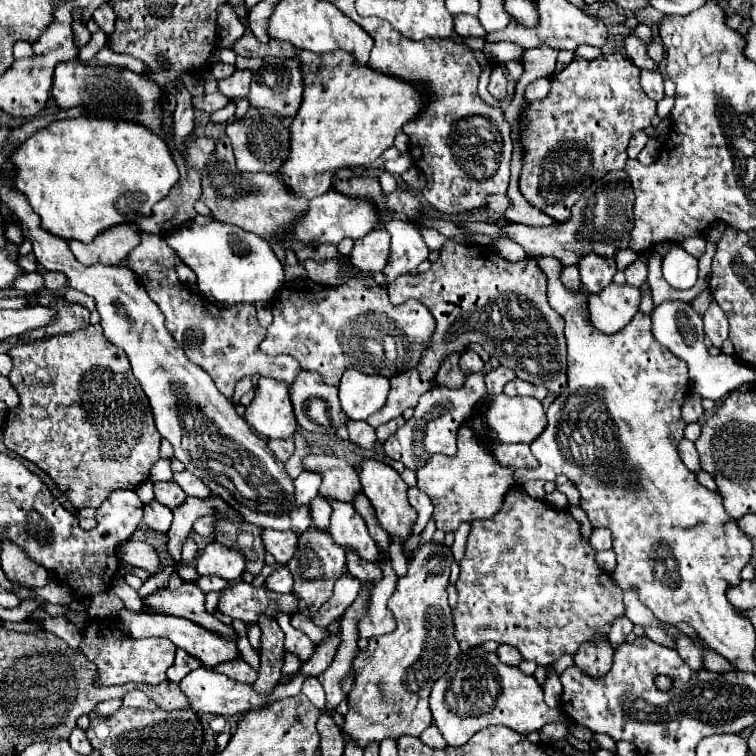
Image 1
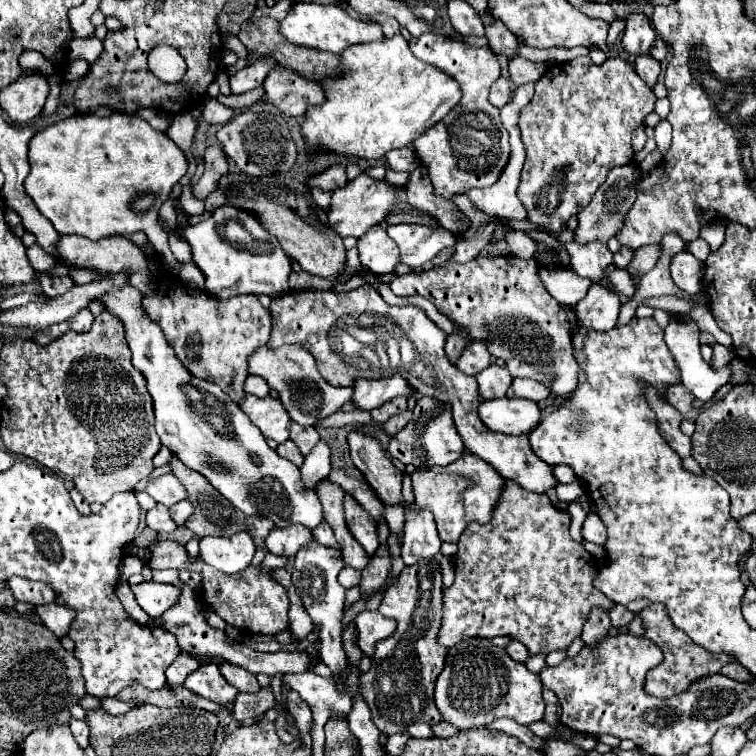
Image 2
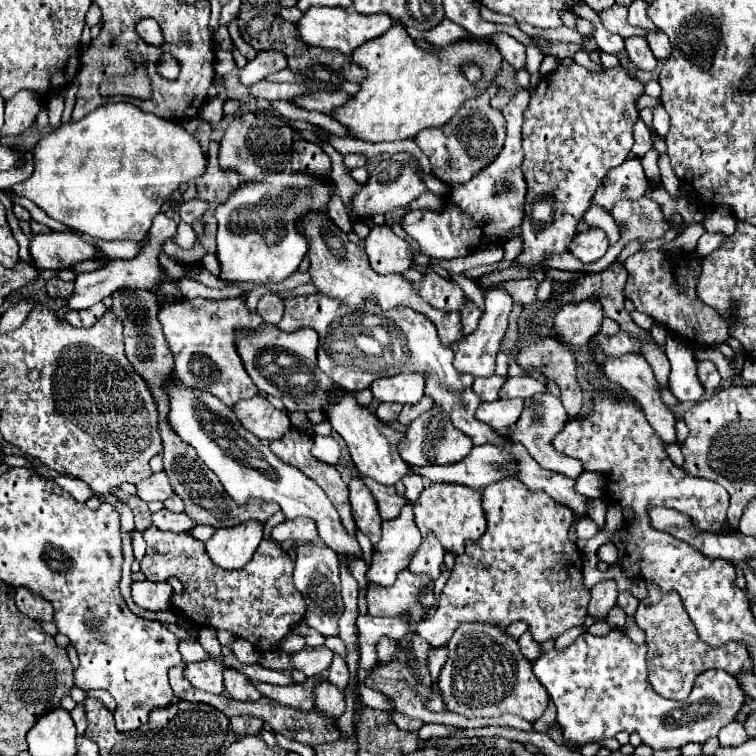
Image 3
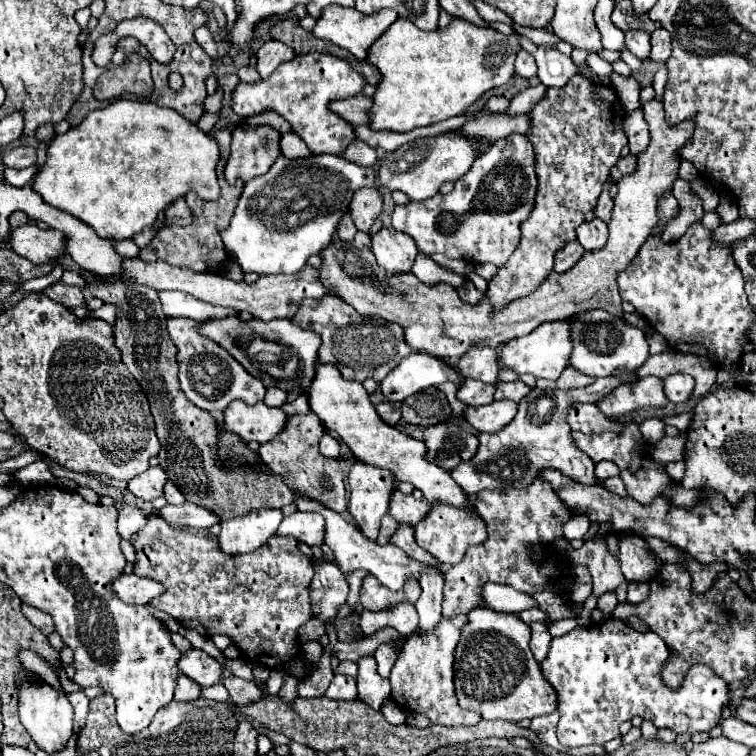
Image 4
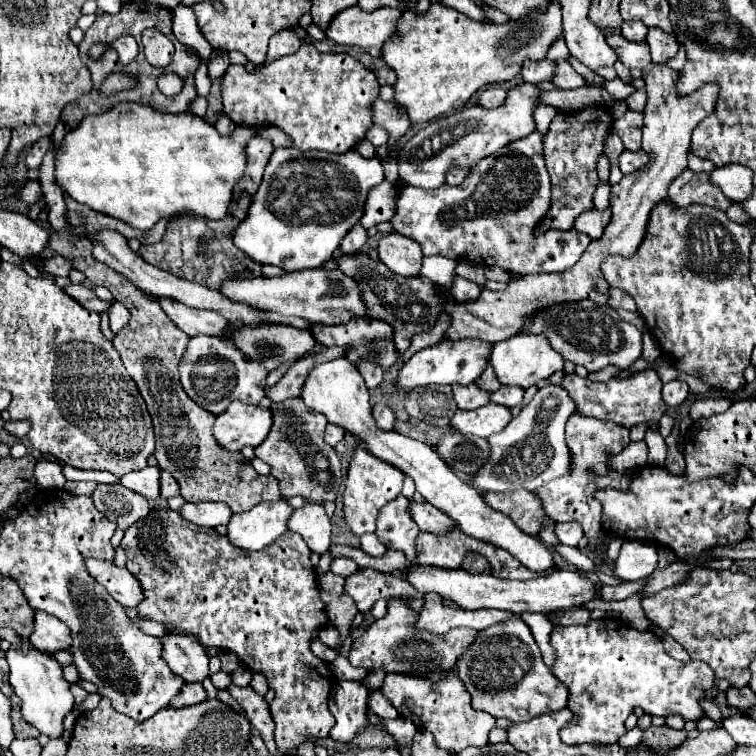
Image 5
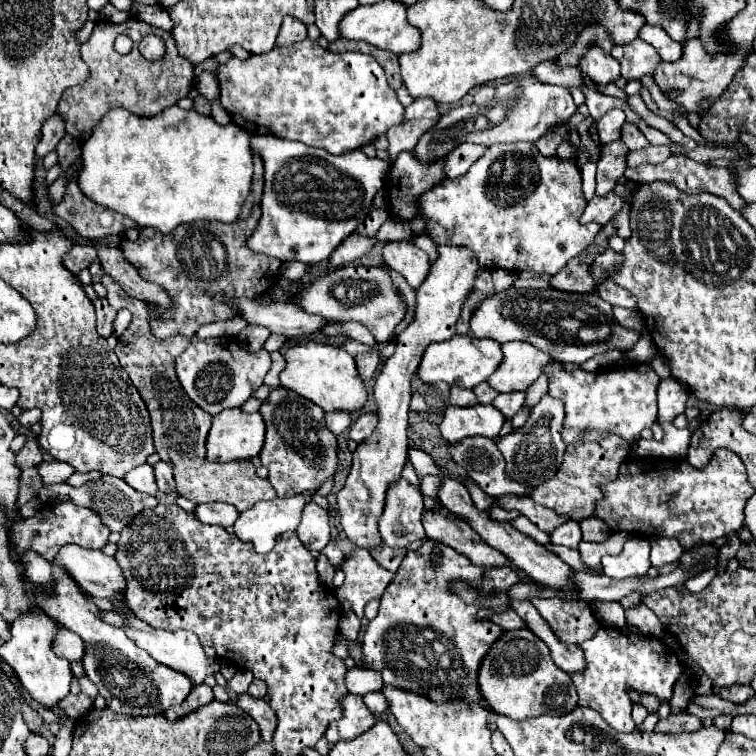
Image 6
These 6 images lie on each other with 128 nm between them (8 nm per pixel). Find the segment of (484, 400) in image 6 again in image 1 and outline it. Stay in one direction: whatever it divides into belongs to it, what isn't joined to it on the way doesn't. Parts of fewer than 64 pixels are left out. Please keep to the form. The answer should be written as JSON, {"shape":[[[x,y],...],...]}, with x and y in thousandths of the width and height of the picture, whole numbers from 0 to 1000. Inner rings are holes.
{"shape":[[[796,71],[788,79],[772,79],[759,74],[759,79],[738,98],[728,101],[730,122],[720,132],[706,132],[693,148],[696,175],[693,175],[693,220],[688,230],[690,259],[735,294],[746,294],[754,286],[757,270],[770,259],[770,254],[802,228],[825,225],[831,204],[831,185],[839,175],[852,172],[862,164],[868,153],[868,135],[860,132],[847,116],[847,93],[831,79],[831,74]],[[616,463],[608,471],[608,489],[614,492],[614,497],[622,497],[624,492],[635,492],[638,484],[640,484],[638,474],[630,466],[624,466],[624,463]]]}

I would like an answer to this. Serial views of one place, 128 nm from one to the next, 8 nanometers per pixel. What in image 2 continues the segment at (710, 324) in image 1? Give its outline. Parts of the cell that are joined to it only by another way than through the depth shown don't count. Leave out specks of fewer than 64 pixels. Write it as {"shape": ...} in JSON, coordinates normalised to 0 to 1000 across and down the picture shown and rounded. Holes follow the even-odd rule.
{"shape":[[[944,455],[944,471],[942,471],[939,484],[942,484],[944,489],[952,489],[952,487],[958,487],[968,474],[971,474],[968,460],[960,460],[960,458],[955,458],[955,455]]]}

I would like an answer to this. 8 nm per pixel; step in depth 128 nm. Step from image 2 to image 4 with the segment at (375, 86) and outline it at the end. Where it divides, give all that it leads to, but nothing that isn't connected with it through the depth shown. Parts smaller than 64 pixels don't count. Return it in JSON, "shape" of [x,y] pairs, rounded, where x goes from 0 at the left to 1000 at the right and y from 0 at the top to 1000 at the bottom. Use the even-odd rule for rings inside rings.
{"shape":[[[526,24],[524,32],[519,32],[519,37],[513,37],[513,42],[508,42],[508,48],[503,48],[503,53],[497,53],[497,58],[492,58],[492,63],[487,66],[487,74],[484,79],[497,87],[505,98],[505,106],[503,111],[497,114],[497,124],[492,127],[492,143],[487,146],[487,153],[489,153],[489,169],[492,172],[519,172],[519,175],[542,175],[553,167],[566,167],[566,164],[574,164],[574,161],[582,161],[582,159],[590,159],[590,156],[598,156],[598,153],[606,153],[606,151],[614,151],[616,143],[622,138],[627,138],[640,122],[646,122],[648,116],[659,116],[664,111],[669,111],[677,98],[680,98],[680,71],[688,66],[688,58],[685,58],[685,48],[677,45],[677,48],[664,48],[659,50],[659,42],[651,42],[648,37],[630,37],[627,32],[611,26],[611,24],[601,24],[587,40],[577,37],[571,42],[561,42],[556,37],[550,37],[542,26],[537,24]]]}

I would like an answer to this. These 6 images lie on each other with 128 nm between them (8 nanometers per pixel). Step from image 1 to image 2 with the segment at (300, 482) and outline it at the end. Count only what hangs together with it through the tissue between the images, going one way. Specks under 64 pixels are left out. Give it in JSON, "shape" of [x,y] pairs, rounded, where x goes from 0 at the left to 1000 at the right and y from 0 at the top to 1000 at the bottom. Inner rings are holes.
{"shape":[[[423,582],[405,603],[397,624],[402,630],[402,640],[407,640],[413,648],[418,648],[418,640],[437,627],[437,593],[429,582]]]}

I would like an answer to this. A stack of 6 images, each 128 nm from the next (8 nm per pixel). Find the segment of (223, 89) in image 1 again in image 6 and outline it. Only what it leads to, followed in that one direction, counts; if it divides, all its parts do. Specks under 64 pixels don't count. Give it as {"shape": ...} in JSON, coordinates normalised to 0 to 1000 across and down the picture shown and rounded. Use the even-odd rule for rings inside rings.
{"shape":[[[384,21],[376,24],[373,34],[370,34],[370,45],[365,50],[365,61],[381,61],[389,56],[399,56],[405,50],[405,34],[397,26],[389,26]]]}

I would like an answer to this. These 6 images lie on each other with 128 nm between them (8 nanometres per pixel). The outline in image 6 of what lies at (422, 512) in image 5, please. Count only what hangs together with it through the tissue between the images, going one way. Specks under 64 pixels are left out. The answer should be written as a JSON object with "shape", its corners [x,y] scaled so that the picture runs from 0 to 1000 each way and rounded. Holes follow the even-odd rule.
{"shape":[[[563,675],[558,683],[558,693],[569,714],[598,722],[640,754],[646,754],[648,749],[677,749],[677,743],[664,730],[640,720],[640,714],[608,685]]]}

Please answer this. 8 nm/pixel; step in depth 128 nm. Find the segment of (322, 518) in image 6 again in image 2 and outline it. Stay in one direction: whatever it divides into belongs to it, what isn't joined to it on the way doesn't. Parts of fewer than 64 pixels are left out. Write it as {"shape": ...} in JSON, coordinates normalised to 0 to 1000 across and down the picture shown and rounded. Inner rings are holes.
{"shape":[[[386,693],[384,698],[362,698],[352,712],[352,725],[365,735],[386,738],[410,714],[415,714],[410,698],[399,693]]]}

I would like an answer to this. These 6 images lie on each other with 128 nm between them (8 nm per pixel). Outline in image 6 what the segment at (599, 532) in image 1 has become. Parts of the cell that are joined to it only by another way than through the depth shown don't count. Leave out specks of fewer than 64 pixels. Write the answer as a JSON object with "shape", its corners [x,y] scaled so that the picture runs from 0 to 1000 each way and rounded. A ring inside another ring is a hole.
{"shape":[[[751,688],[746,693],[741,693],[730,706],[728,706],[730,720],[738,722],[751,722],[751,725],[765,725],[767,714],[770,714],[770,704],[767,704],[767,693],[759,688]]]}

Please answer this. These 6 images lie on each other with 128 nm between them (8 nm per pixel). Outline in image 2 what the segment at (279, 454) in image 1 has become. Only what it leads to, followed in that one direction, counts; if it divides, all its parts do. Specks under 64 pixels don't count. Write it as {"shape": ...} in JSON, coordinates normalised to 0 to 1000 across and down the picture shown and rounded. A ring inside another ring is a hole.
{"shape":[[[378,582],[378,585],[373,585],[373,587],[368,587],[368,593],[365,593],[365,598],[373,603],[373,606],[381,606],[384,611],[389,611],[394,619],[397,619],[397,614],[402,611],[402,606],[399,606],[399,601],[397,601],[397,595],[394,595],[394,590],[386,585],[386,582]]]}

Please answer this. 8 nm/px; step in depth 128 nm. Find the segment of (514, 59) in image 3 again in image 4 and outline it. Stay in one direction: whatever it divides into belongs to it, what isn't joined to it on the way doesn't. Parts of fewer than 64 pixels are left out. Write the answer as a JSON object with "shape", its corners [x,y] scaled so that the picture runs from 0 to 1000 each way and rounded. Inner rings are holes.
{"shape":[[[696,66],[685,69],[685,74],[683,74],[683,98],[693,101],[693,103],[704,103],[704,101],[709,101],[709,93],[712,90],[706,85],[706,74]]]}

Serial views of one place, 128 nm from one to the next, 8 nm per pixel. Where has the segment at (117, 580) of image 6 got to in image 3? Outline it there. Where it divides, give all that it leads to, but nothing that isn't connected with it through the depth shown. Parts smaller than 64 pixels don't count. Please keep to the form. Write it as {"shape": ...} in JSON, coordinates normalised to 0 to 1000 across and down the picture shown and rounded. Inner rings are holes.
{"shape":[[[177,770],[175,772],[175,791],[177,796],[198,810],[217,810],[225,807],[228,775],[222,770]]]}

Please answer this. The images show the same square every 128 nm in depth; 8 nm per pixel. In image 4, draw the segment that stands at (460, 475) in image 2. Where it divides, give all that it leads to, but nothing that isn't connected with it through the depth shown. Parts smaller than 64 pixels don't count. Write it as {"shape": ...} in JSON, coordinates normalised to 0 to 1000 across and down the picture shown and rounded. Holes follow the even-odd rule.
{"shape":[[[571,667],[566,683],[558,688],[558,693],[548,696],[550,717],[556,725],[566,728],[577,741],[585,746],[606,746],[614,738],[614,728],[619,722],[627,722],[630,717],[643,714],[643,693],[635,688],[630,677],[608,675],[608,672],[593,672],[590,667]]]}

